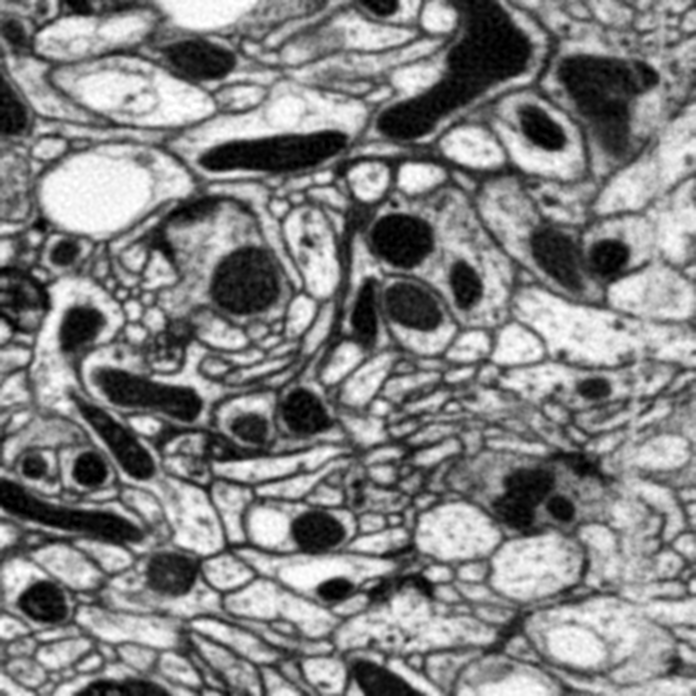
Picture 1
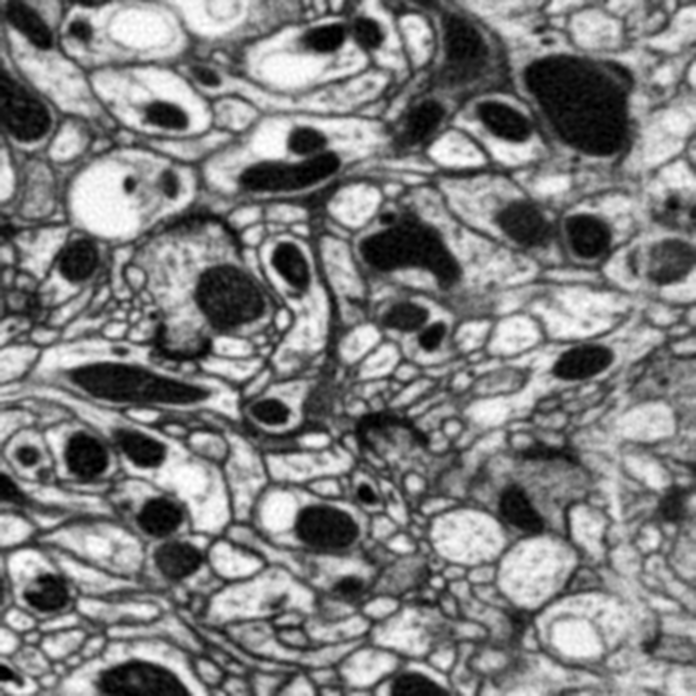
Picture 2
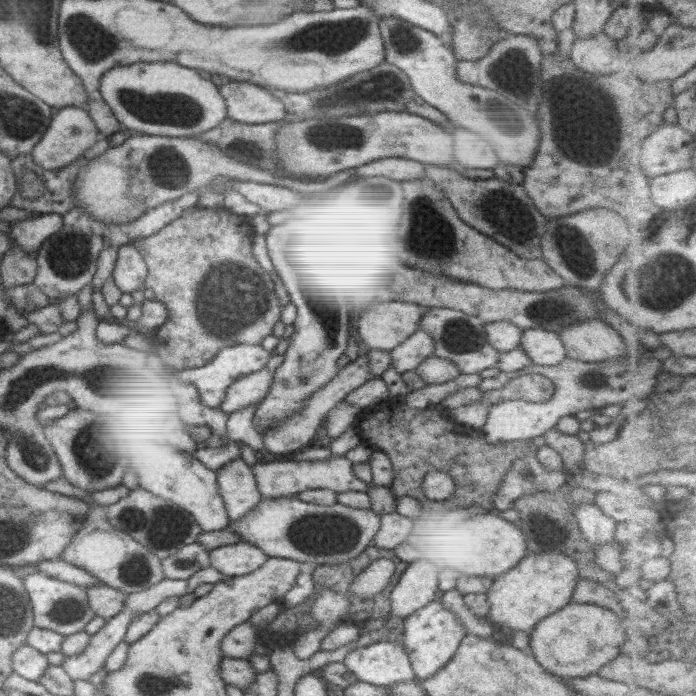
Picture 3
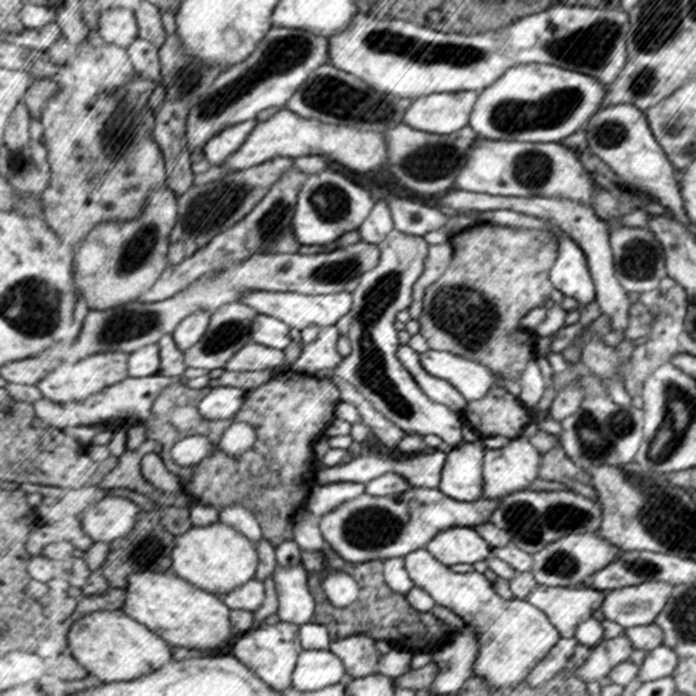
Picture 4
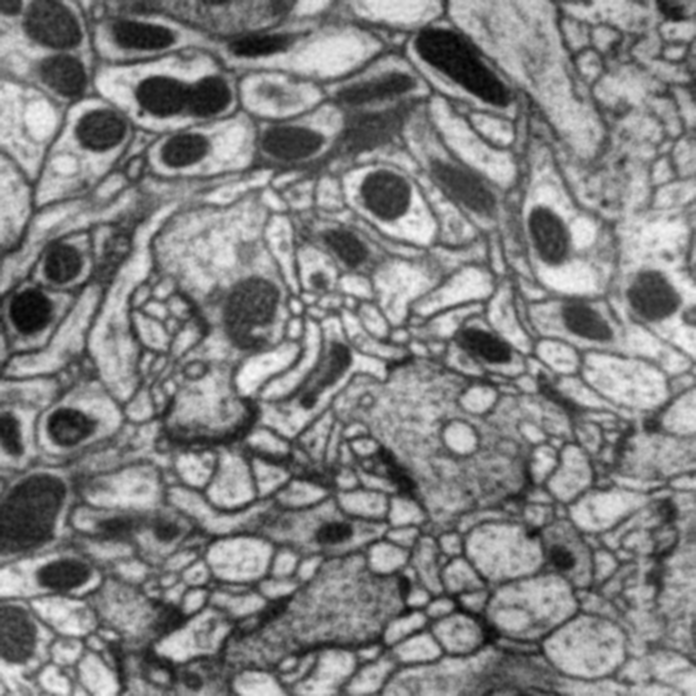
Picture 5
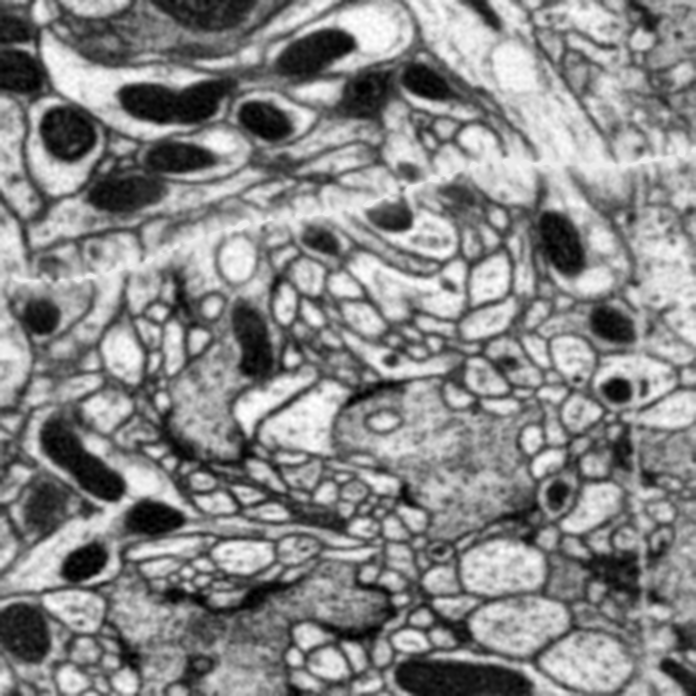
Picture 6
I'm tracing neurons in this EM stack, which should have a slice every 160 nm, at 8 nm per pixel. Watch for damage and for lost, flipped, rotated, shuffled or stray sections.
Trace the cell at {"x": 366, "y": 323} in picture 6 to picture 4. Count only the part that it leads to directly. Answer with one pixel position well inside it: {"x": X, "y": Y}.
{"x": 320, "y": 354}

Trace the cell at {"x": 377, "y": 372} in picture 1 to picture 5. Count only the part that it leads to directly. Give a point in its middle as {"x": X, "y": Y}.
{"x": 443, "y": 326}

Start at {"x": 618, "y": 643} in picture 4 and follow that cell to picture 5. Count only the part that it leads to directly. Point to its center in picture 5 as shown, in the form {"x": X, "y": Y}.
{"x": 103, "y": 684}

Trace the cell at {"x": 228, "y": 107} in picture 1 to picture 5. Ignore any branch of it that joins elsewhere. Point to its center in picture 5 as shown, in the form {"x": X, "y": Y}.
{"x": 269, "y": 96}

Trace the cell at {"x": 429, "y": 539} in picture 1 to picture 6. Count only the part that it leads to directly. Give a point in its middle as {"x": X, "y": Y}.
{"x": 500, "y": 566}

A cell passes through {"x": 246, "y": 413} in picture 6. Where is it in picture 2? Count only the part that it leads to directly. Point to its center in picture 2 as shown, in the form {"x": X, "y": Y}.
{"x": 228, "y": 346}

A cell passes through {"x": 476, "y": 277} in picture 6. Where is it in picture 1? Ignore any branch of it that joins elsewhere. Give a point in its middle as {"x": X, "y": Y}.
{"x": 345, "y": 357}

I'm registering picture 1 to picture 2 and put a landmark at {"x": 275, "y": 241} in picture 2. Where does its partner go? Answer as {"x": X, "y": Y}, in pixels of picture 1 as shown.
{"x": 299, "y": 218}

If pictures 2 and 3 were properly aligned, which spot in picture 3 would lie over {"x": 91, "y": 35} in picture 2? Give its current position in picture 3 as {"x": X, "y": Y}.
{"x": 88, "y": 34}

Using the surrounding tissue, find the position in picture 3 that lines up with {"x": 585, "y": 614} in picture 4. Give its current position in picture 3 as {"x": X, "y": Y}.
{"x": 116, "y": 620}

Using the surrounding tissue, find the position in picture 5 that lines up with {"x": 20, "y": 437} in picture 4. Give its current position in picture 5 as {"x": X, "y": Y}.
{"x": 688, "y": 427}

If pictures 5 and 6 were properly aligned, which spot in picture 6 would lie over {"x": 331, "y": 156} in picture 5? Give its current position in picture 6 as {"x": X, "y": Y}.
{"x": 314, "y": 173}

